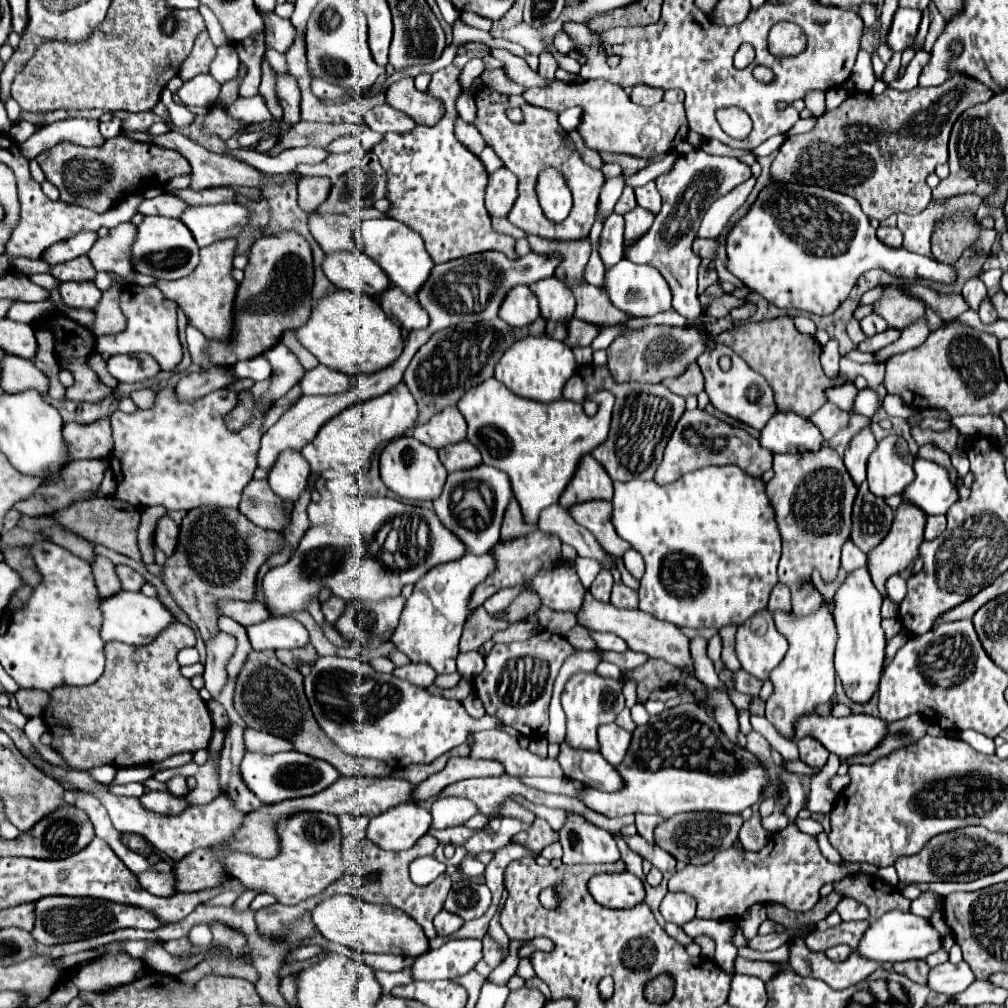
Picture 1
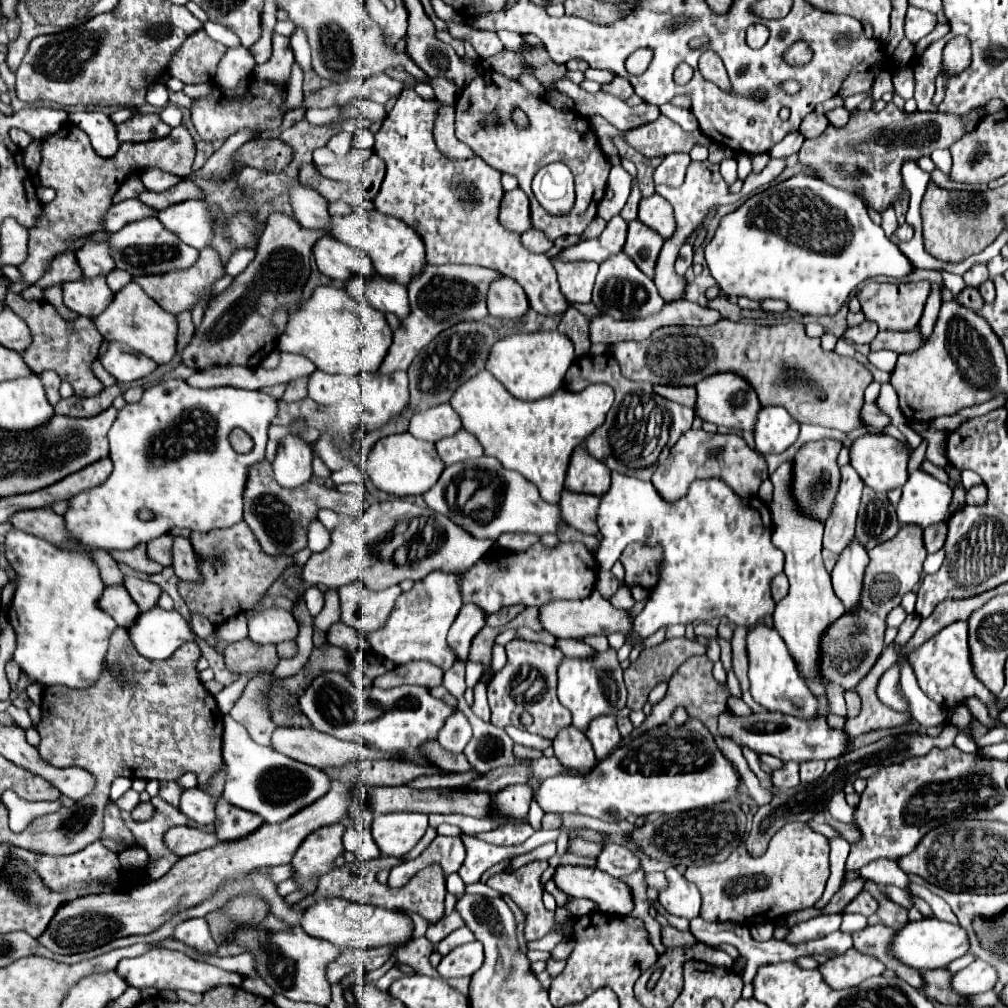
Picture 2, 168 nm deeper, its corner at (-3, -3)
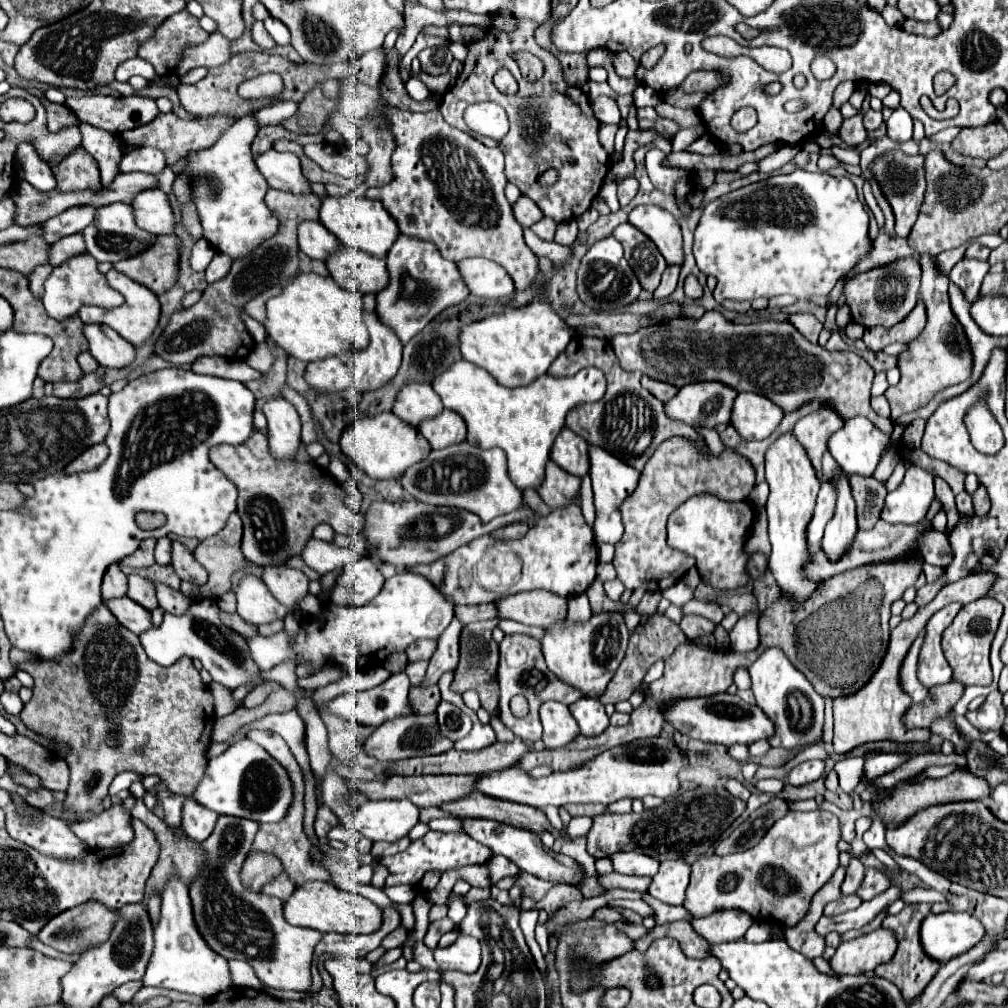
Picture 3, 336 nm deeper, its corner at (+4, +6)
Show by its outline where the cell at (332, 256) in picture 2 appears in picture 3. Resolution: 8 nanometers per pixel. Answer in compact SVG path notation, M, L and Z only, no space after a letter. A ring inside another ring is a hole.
M315 220L301 222L297 228L297 236L299 236L299 248L309 258L315 258L315 260L325 260L331 252L335 252L339 244L335 236L331 236L327 228L323 228L323 224Z

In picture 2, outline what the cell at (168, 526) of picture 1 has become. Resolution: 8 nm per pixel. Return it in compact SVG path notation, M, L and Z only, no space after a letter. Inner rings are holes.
M174 537L172 567L178 575L178 579L184 579L184 581L198 581L200 579L196 555L194 555L194 549L186 537Z

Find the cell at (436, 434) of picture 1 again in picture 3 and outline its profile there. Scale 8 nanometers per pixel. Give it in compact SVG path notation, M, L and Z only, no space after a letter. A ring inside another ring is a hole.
M413 382L413 384L405 384L401 392L395 396L395 404L391 412L399 416L403 422L417 426L421 420L433 418L439 412L443 412L443 402L429 384Z

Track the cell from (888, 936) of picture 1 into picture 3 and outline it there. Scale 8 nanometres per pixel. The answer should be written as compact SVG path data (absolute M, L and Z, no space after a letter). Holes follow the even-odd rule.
M967 912L929 914L921 928L923 950L939 962L947 962L971 950L983 936L983 924Z

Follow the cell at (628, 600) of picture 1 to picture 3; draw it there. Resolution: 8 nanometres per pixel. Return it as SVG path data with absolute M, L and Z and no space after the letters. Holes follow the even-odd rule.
M611 580L611 582L605 582L605 594L611 598L611 600L619 600L621 594L623 594L623 584L621 580Z

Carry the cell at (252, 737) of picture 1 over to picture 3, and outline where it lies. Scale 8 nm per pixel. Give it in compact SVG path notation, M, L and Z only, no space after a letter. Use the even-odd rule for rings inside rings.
M437 714L427 716L401 716L395 718L383 726L379 726L369 738L367 738L367 754L381 762L395 762L403 758L415 758L415 756L431 756L431 754L443 754L453 748L453 742L445 738L437 724Z

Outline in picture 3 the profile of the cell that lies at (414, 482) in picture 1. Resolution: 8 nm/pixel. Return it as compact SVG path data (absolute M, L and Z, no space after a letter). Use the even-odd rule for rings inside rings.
M383 412L371 418L359 418L351 426L347 426L341 436L341 450L367 476L375 480L397 480L405 472L405 468L419 460L425 460L425 456L429 456L431 452L431 446L415 426L405 424L393 412Z

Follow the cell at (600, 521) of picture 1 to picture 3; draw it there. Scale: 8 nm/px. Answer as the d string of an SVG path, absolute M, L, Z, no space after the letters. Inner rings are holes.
M549 460L547 468L545 468L545 478L543 478L541 486L537 488L537 494L545 500L545 504L551 510L555 510L555 508L573 504L579 494L579 486L581 486L579 476L565 472L555 462Z

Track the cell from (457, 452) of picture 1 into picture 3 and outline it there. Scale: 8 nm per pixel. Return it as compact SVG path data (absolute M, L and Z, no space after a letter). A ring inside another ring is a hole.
M443 410L439 416L423 420L417 428L435 450L463 442L467 434L463 418L451 410Z

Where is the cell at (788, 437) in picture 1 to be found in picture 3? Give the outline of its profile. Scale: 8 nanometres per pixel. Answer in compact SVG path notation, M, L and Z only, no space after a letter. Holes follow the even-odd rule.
M739 392L731 410L731 426L743 440L767 438L781 418L783 410L777 404L753 392Z

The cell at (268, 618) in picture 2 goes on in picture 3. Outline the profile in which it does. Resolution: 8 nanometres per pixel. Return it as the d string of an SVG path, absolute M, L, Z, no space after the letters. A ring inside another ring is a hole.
M247 574L239 580L235 594L237 614L249 624L267 624L273 620L281 620L287 614L287 608L269 592L265 582L253 574Z

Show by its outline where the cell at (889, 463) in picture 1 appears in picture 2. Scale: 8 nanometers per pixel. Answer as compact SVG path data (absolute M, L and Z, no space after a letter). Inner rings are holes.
M864 435L852 443L850 463L862 477L862 481L876 493L888 493L906 483L908 477L908 459L910 451L904 441L898 441L890 435Z

